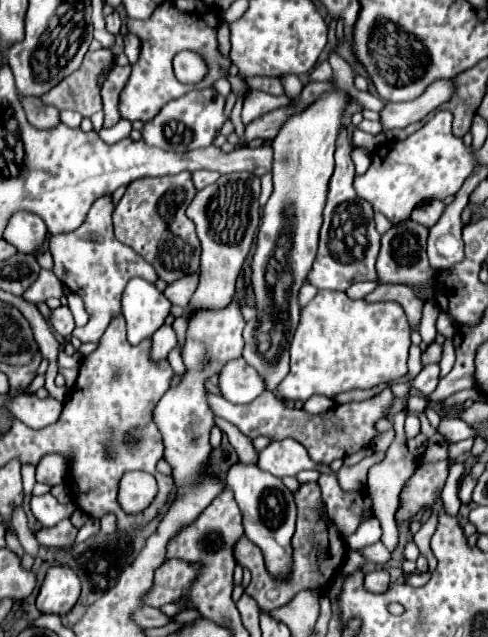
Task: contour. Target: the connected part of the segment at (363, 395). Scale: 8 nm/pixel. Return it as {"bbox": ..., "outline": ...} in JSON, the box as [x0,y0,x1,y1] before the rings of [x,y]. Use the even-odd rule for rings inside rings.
{"bbox":[334,385,390,403],"outline":[[[376,385],[368,391],[348,391],[348,393],[340,393],[334,397],[334,403],[350,403],[350,401],[366,401],[366,399],[372,399],[374,395],[378,395],[382,389],[388,389],[390,385]]]}

